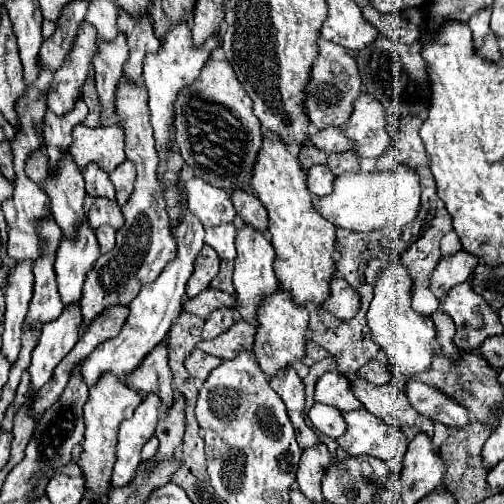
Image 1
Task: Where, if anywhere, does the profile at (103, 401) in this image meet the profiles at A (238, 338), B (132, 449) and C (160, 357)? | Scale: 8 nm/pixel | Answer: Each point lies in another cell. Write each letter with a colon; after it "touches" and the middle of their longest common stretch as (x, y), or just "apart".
A: apart
B: touches (117, 439)
C: touches (132, 388)

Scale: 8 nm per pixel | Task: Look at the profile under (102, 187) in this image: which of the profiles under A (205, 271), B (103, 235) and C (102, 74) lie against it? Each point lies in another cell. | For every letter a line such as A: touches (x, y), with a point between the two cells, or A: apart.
A: apart
B: apart
C: apart

